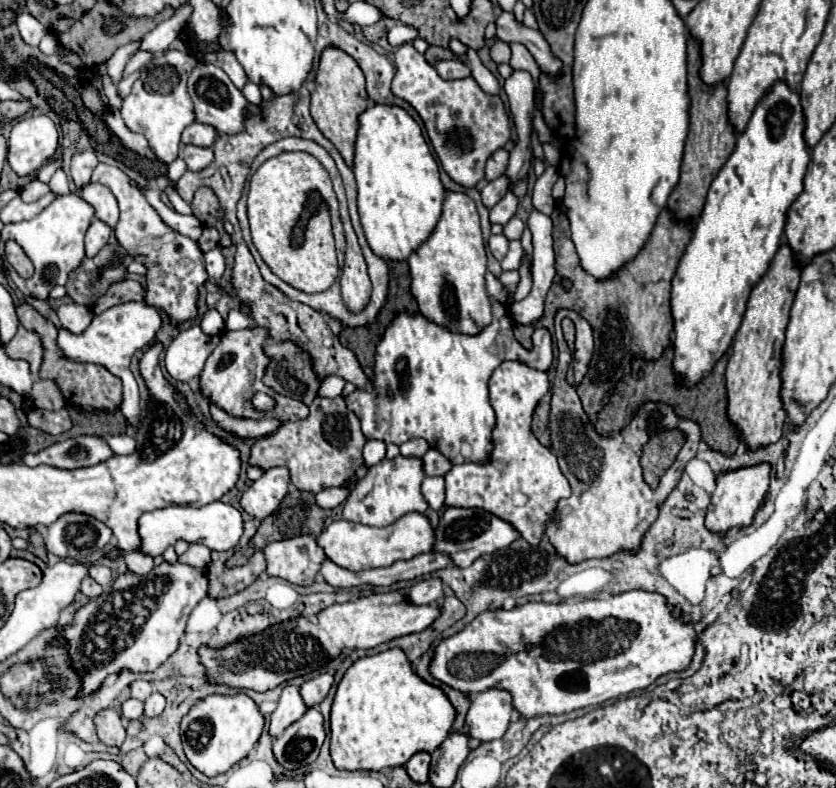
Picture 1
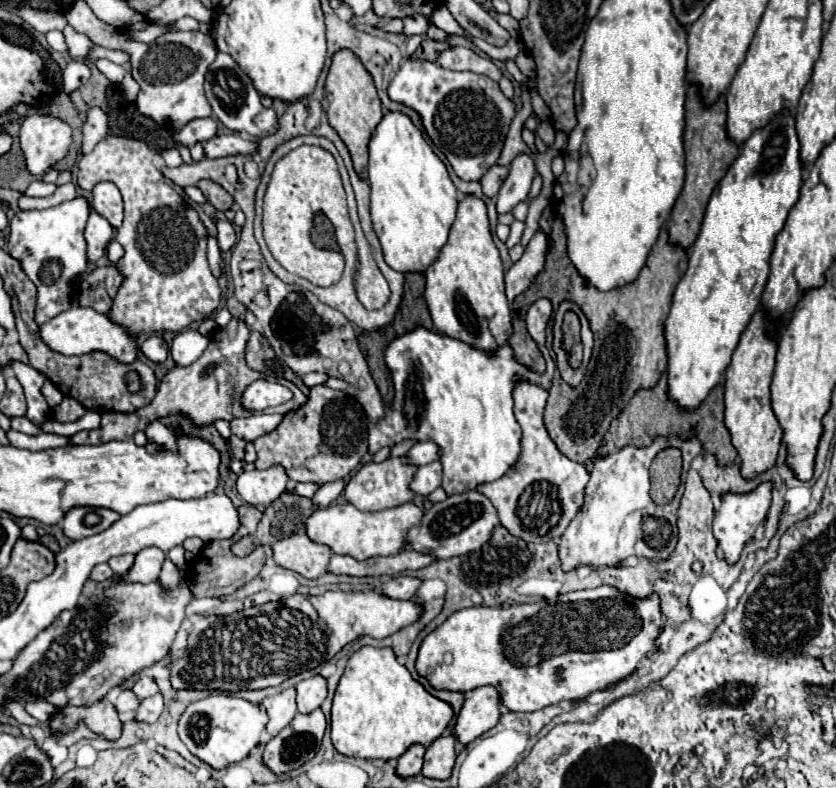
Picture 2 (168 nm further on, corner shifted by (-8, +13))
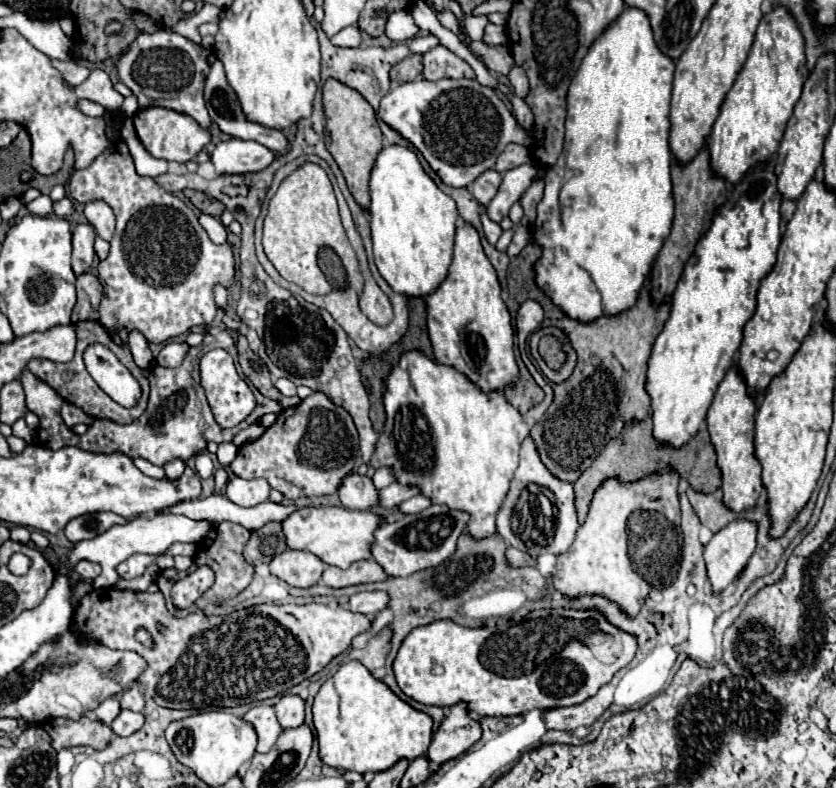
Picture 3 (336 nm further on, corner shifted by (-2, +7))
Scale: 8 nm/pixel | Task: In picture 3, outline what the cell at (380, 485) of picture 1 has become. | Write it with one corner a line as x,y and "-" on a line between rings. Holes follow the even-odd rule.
348,474
340,484
340,502
348,510
370,510
378,506
378,490
368,476

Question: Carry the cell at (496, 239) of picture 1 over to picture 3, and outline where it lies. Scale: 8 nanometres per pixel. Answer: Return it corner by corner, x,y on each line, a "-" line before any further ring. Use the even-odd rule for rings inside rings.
482,210
482,228
484,228
484,234
486,234
488,242
490,242
490,244
496,244
496,240
498,240
500,234
502,234
502,228
500,228
496,222
492,222
492,220
484,214
484,210

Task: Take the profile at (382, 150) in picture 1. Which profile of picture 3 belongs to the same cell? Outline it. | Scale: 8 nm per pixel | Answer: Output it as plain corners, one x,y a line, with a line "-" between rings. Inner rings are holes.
400,144
380,150
370,174
370,228
382,278
404,296
428,296
448,274
456,230
456,202
424,172
418,156

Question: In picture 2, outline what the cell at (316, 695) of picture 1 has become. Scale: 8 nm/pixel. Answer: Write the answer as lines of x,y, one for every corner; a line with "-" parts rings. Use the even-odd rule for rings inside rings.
312,676
308,680
302,680
296,686
296,706
300,714
310,714
312,710
320,708
320,704
326,698
326,680
322,676

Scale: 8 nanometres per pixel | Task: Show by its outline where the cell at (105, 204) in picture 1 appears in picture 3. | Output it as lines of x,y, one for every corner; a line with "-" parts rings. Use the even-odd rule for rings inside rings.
102,200
88,202
86,208
84,208
84,216
96,228
96,232
98,232
100,238
104,238
104,240
112,238
116,218
114,218
114,212
110,210
110,206
106,202
102,202

